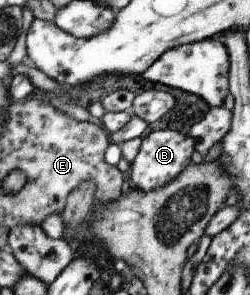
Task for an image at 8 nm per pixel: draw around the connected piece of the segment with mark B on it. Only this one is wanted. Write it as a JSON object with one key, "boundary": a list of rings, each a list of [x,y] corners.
{"boundary":[[[170,129],[150,132],[148,136],[143,136],[140,152],[131,162],[130,180],[136,184],[135,188],[140,188],[143,192],[162,188],[191,163],[194,150],[194,138],[190,135]]]}

